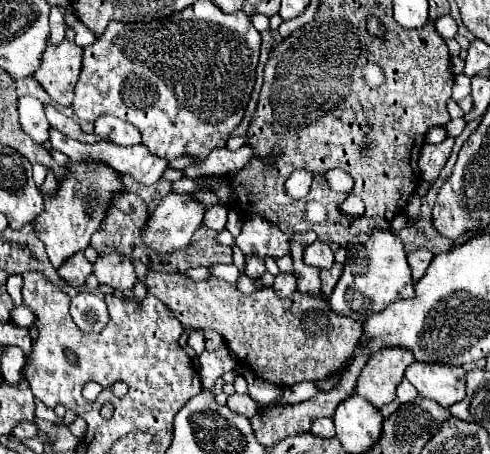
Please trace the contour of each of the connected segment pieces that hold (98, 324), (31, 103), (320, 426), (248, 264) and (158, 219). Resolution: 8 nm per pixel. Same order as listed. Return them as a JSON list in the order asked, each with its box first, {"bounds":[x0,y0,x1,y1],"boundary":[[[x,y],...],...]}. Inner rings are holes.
[{"bounds":[70,290,110,332],"boundary":[[[86,290],[72,298],[70,314],[82,332],[102,332],[102,328],[106,328],[106,324],[110,322],[104,300]]]},{"bounds":[18,96,48,144],"boundary":[[[22,96],[18,98],[18,114],[20,114],[20,126],[24,132],[38,144],[44,144],[48,140],[48,120],[44,116],[44,106],[34,96]]]},{"bounds":[310,418,334,438],"boundary":[[[318,418],[318,420],[314,420],[310,432],[314,436],[320,436],[320,438],[332,438],[334,436],[334,422],[332,422],[332,418]]]},{"bounds":[244,256,266,278],"boundary":[[[246,256],[246,262],[244,262],[244,274],[246,274],[246,276],[250,276],[250,278],[260,278],[264,272],[266,272],[264,262],[258,260],[258,256]]]},{"bounds":[144,192,206,254],"boundary":[[[170,192],[166,198],[162,198],[158,208],[154,208],[150,212],[150,218],[144,226],[144,242],[150,248],[154,248],[154,252],[158,252],[158,254],[166,254],[166,252],[172,252],[172,250],[182,250],[190,244],[192,234],[202,226],[204,212],[206,212],[206,206],[200,200],[194,200],[190,194]]]}]

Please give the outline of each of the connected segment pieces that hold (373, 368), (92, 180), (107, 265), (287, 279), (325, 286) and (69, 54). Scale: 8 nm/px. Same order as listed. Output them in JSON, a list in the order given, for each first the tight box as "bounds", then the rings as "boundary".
[{"bounds":[354,348,414,408],"boundary":[[[382,348],[382,352],[374,352],[362,370],[354,392],[376,408],[390,404],[396,398],[396,386],[404,378],[406,366],[412,362],[414,354],[402,348]]]},{"bounds":[34,160,126,268],"boundary":[[[76,160],[70,164],[70,176],[58,182],[54,194],[44,196],[44,212],[34,220],[34,234],[46,246],[46,254],[54,268],[58,268],[66,258],[76,252],[84,252],[90,244],[90,236],[102,226],[102,216],[106,216],[106,208],[110,208],[110,200],[114,200],[114,192],[122,192],[126,188],[120,180],[120,174],[110,166],[92,160]]]},{"bounds":[92,253,136,290],"boundary":[[[117,253],[108,256],[98,256],[98,260],[92,264],[92,274],[96,276],[100,284],[110,284],[112,288],[130,290],[136,282],[135,267],[130,260]]]},{"bounds":[274,272,296,298],"boundary":[[[280,272],[274,280],[274,290],[280,298],[288,298],[294,290],[296,290],[296,278],[292,274],[284,274]]]},{"bounds":[320,262,342,298],"boundary":[[[334,262],[334,266],[332,266],[330,270],[322,270],[322,272],[320,272],[322,294],[324,294],[326,298],[332,294],[334,286],[336,286],[336,282],[338,282],[338,278],[340,278],[340,274],[342,274],[342,264],[338,264],[338,262]]]},{"bounds":[34,40,82,106],"boundary":[[[62,40],[62,44],[54,46],[54,44],[48,44],[46,46],[46,52],[42,54],[42,64],[40,68],[34,72],[36,80],[44,86],[44,90],[62,106],[72,106],[72,100],[74,100],[74,86],[76,86],[76,80],[80,76],[80,68],[82,68],[82,48],[70,40]]]}]

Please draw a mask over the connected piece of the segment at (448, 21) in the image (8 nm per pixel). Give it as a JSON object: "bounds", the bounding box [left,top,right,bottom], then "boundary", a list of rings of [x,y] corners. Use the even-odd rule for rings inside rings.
{"bounds":[436,14,458,40],"boundary":[[[448,14],[448,16],[442,16],[436,20],[436,30],[438,34],[444,38],[444,40],[450,40],[458,34],[458,24],[454,22],[454,18]]]}

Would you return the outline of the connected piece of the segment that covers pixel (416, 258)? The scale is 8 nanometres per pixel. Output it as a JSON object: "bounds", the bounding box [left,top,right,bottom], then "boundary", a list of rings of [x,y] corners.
{"bounds":[408,248,434,282],"boundary":[[[416,248],[414,252],[408,254],[408,264],[412,268],[412,280],[414,282],[418,282],[426,274],[432,258],[434,258],[434,254],[428,248]]]}

